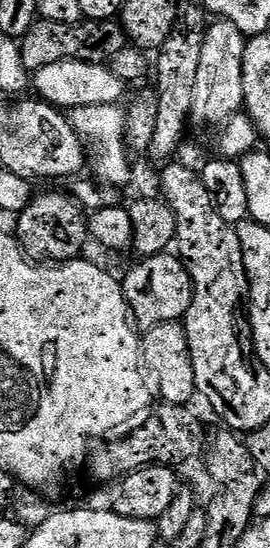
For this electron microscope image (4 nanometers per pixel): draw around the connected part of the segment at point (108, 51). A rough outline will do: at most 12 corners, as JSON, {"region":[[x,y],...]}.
{"region":[[38,18],[19,43],[30,73],[107,65],[129,40],[115,19]]}

